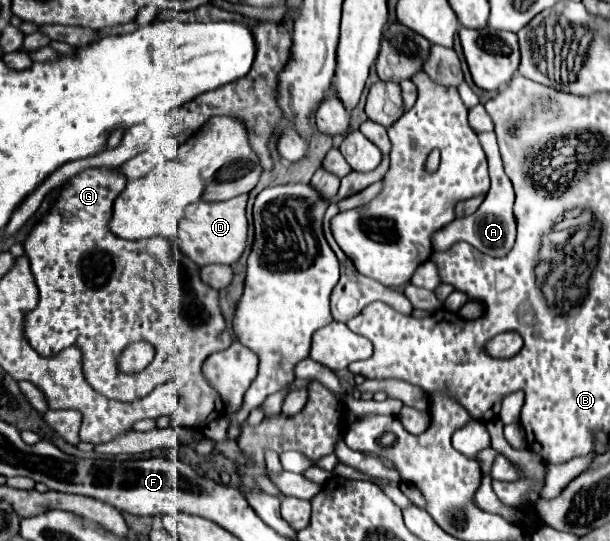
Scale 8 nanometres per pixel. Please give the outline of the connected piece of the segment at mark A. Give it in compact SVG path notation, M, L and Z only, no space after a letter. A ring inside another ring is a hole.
M462 83L458 87L460 91L460 97L464 101L464 105L470 109L470 115L468 115L468 121L472 123L472 129L478 131L478 139L480 139L480 145L486 154L488 169L490 169L490 179L492 179L492 185L486 193L486 199L482 201L482 205L478 207L476 213L468 215L468 217L462 217L462 219L454 219L450 225L446 225L444 229L440 229L436 235L432 235L432 243L456 243L456 241L466 241L470 245L474 245L476 249L480 249L482 253L486 255L492 255L492 257L502 257L506 255L512 245L514 245L514 237L516 237L516 223L514 223L514 215L512 215L512 203L514 203L514 189L512 189L512 183L510 179L506 177L504 173L504 167L498 147L498 141L496 133L492 131L494 129L494 123L490 119L490 115L486 113L484 105L478 105L478 97L476 93L466 85Z

